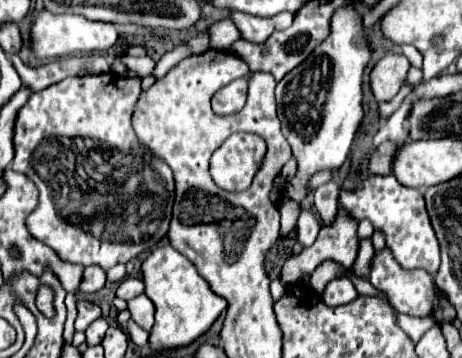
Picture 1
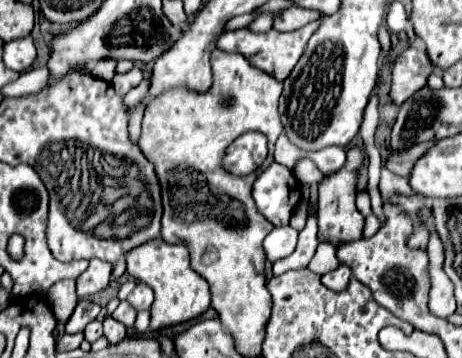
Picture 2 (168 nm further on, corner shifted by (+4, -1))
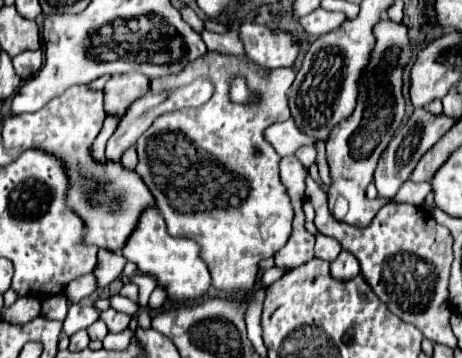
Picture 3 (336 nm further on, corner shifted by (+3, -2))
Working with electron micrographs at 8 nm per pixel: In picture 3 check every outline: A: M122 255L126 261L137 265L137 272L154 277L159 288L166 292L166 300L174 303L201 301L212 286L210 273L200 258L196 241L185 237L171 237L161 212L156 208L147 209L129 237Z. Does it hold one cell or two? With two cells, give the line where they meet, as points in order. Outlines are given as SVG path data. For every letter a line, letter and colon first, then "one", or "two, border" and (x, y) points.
A: one

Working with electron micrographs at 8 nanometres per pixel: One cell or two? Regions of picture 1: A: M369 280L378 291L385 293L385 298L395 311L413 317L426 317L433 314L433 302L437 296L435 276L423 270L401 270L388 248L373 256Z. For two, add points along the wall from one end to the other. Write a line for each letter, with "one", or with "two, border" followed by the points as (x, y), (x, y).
A: one

